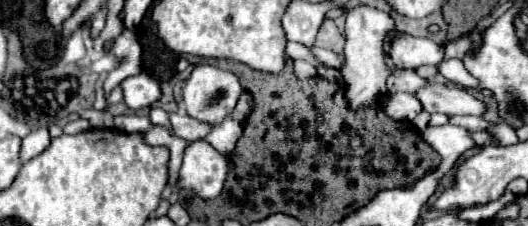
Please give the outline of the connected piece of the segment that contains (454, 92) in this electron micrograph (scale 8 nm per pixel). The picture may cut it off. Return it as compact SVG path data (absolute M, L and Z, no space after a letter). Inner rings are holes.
M433 81L413 93L413 97L419 99L423 105L423 111L427 113L445 113L445 115L481 115L483 113L483 101L475 99L463 89L447 87L443 81Z

